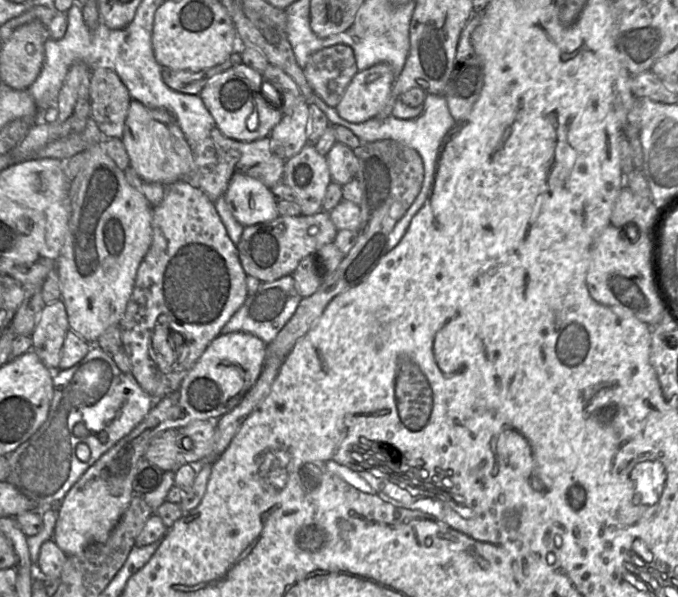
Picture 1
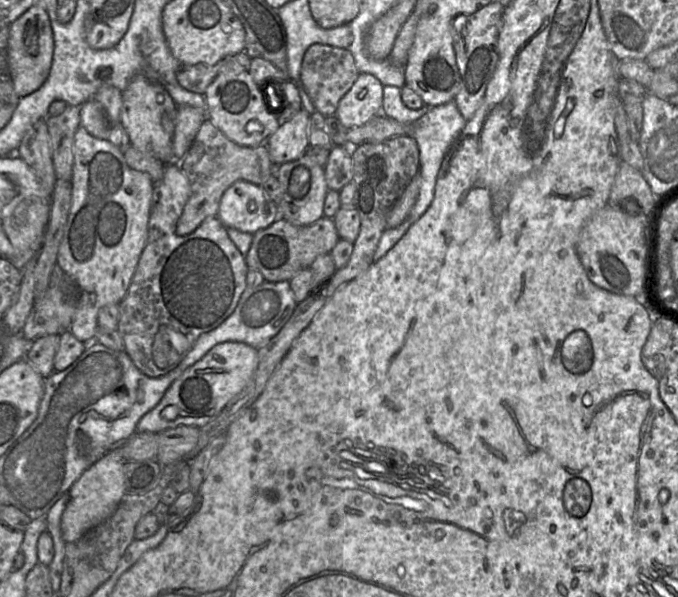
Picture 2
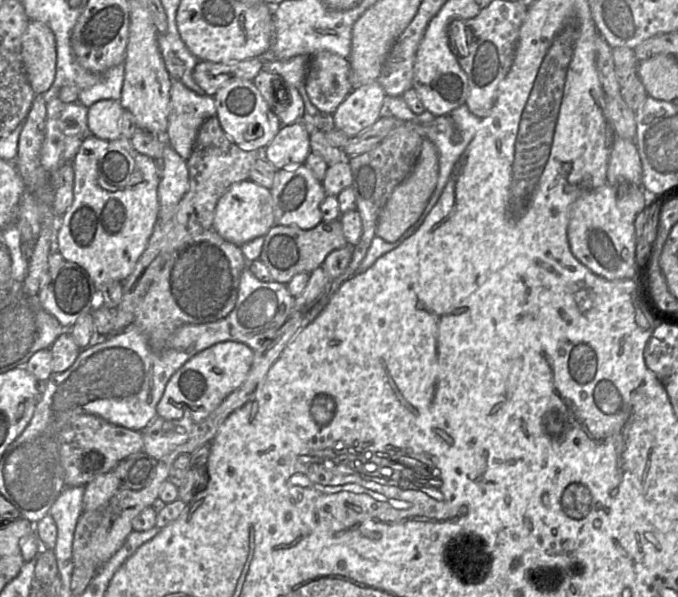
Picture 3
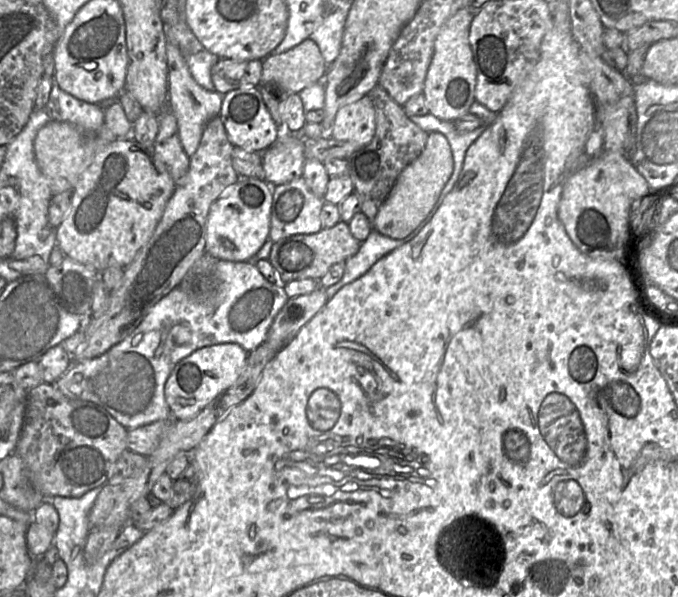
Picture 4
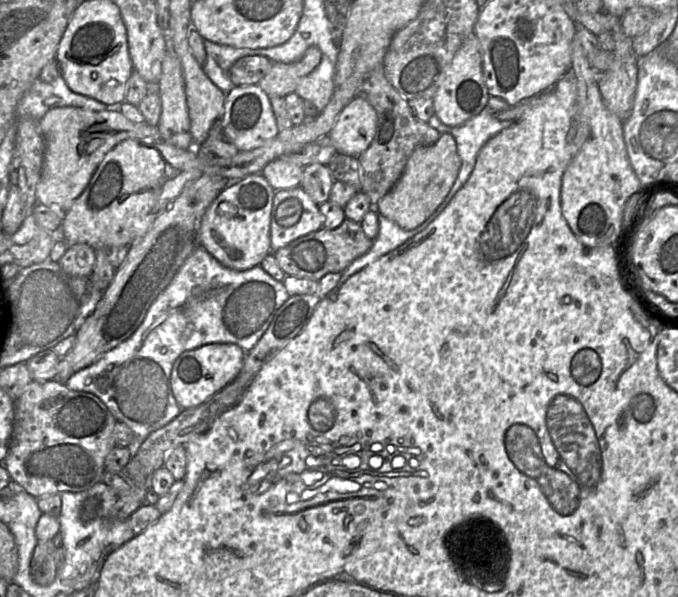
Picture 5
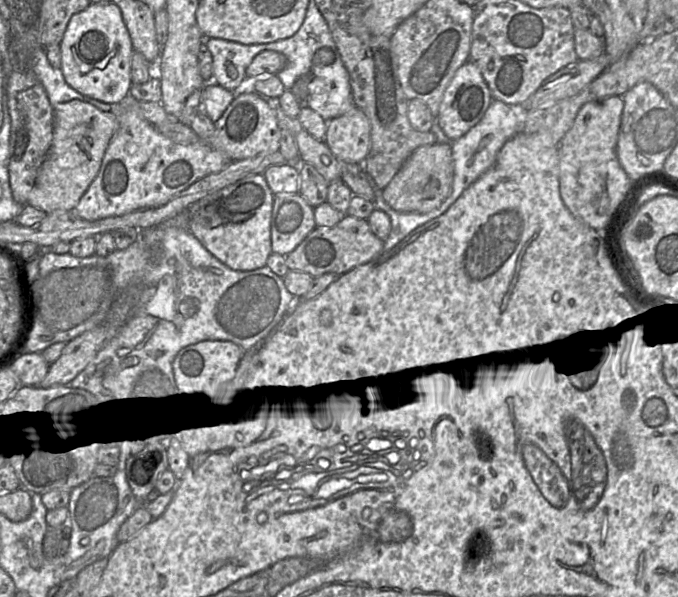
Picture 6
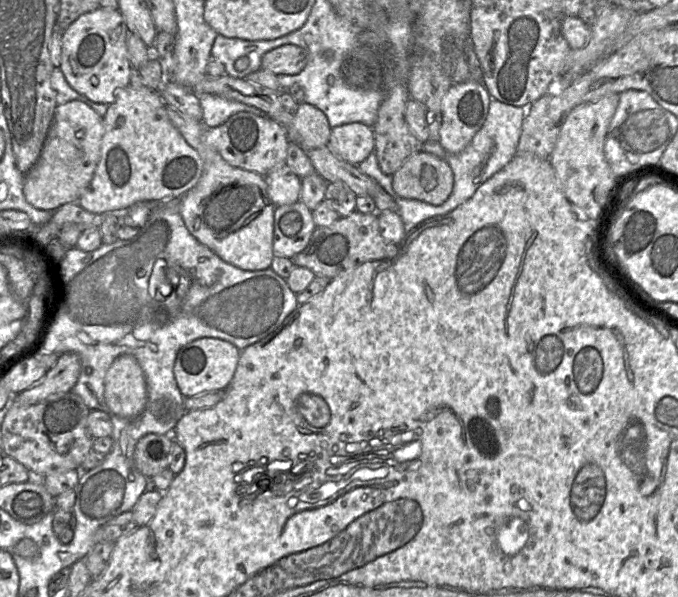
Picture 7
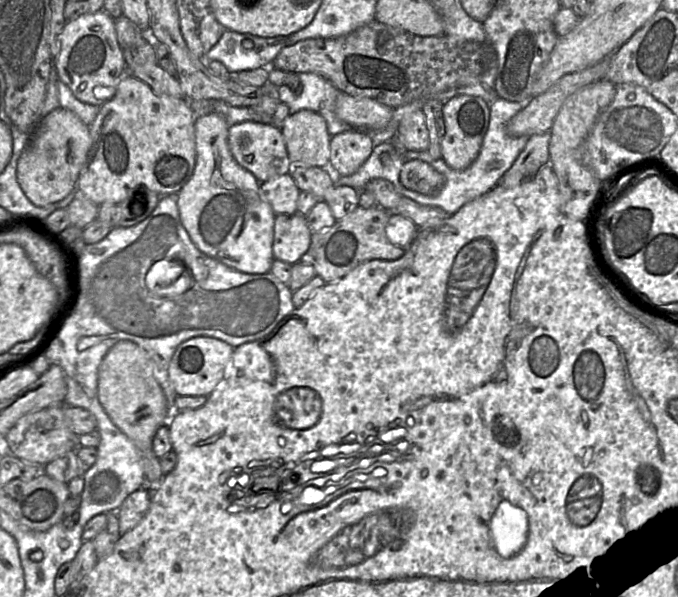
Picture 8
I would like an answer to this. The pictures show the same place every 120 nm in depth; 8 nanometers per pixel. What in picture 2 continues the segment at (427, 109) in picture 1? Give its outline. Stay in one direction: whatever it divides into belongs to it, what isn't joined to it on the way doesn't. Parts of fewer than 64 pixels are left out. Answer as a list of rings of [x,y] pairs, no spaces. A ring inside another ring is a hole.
[[[454,100],[441,105],[428,108],[427,112],[410,124],[410,134],[413,137],[419,148],[421,185],[417,200],[406,220],[395,228],[385,229],[383,232],[378,247],[374,254],[374,261],[382,258],[408,231],[429,208],[433,197],[436,178],[441,167],[443,157],[451,142],[461,133],[466,125],[467,120],[461,115]]]

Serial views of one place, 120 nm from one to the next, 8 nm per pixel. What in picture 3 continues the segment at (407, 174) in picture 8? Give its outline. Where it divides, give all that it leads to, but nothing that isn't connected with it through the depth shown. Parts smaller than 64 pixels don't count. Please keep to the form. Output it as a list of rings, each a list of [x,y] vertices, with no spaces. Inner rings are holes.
[[[423,138],[421,153],[408,177],[391,193],[378,218],[376,235],[386,242],[395,242],[414,225],[433,194],[439,175],[439,153],[435,144]]]

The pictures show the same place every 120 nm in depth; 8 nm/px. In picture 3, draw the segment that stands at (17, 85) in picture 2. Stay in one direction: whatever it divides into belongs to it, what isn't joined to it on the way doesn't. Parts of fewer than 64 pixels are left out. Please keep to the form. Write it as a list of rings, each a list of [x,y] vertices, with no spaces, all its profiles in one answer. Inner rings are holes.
[[[30,20],[21,41],[21,57],[28,81],[36,93],[48,91],[56,74],[56,41],[43,22]]]

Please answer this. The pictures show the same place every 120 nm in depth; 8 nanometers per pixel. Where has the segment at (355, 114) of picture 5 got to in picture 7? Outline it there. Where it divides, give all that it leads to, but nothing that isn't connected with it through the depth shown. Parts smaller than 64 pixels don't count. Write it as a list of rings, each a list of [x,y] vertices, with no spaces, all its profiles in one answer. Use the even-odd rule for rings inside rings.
[[[350,123],[331,129],[330,150],[342,161],[359,165],[374,151],[374,132],[362,123]]]

